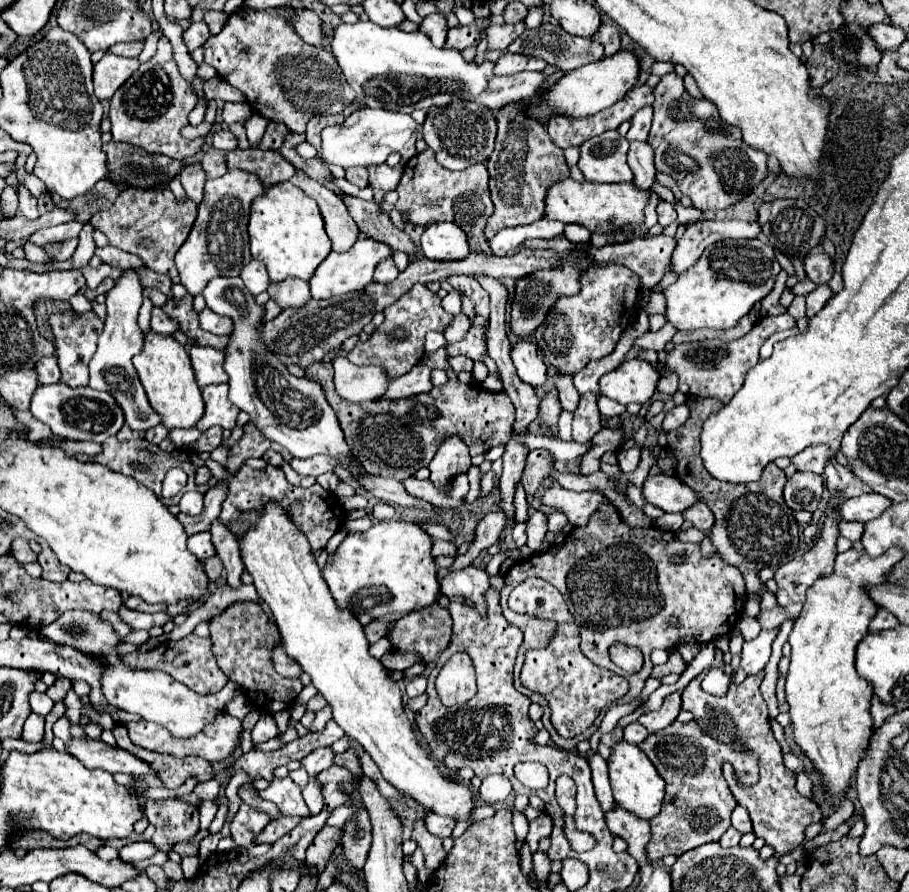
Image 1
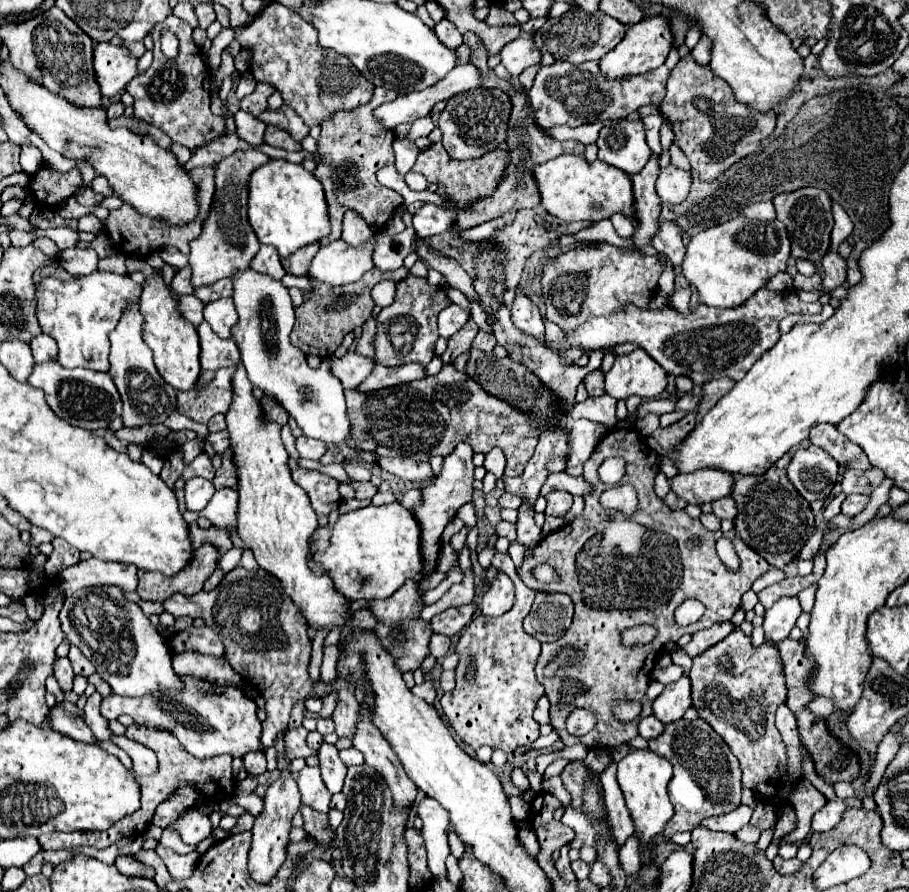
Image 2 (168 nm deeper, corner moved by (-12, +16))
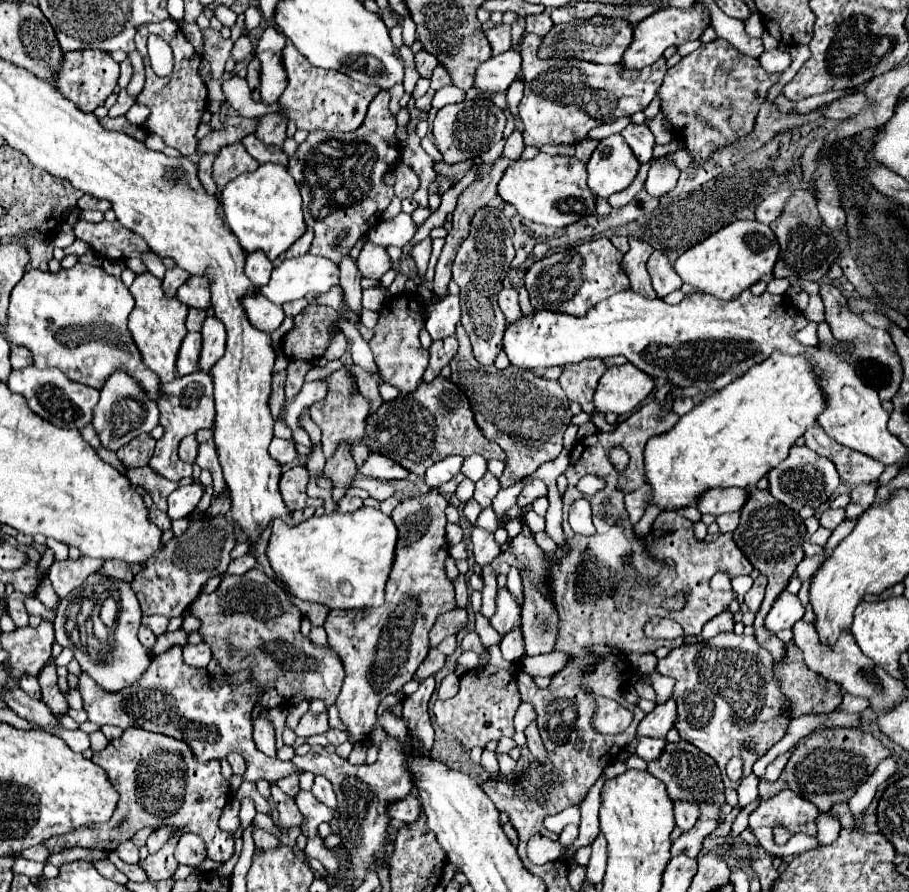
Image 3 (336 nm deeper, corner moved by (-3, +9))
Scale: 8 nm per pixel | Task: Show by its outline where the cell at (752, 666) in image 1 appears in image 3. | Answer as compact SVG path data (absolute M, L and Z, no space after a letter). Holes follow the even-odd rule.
M782 591L782 595L778 595L778 599L774 601L770 613L766 615L766 621L764 621L764 627L770 631L770 633L778 633L778 631L784 631L784 629L792 629L792 625L802 619L804 615L804 607L798 599L798 595L792 595L788 591Z

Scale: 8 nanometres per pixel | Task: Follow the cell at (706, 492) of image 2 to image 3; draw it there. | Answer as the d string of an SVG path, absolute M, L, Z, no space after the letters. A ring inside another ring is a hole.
M716 487L714 491L708 491L706 495L702 495L702 499L698 499L696 509L700 513L712 513L712 515L722 515L722 513L730 513L730 511L740 511L742 505L746 503L748 491L746 489L722 489Z

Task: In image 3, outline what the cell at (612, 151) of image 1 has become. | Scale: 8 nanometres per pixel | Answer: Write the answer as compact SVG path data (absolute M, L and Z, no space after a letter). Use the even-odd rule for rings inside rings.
M610 135L598 143L588 161L588 187L598 197L610 197L612 193L624 191L638 173L638 159L622 135Z

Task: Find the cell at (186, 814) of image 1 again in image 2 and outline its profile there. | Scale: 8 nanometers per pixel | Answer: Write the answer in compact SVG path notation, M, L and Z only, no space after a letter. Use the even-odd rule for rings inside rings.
M185 810L173 824L171 828L175 828L183 842L189 846L197 846L201 840L205 840L207 836L211 836L213 826L209 822L209 816L199 814L197 810Z

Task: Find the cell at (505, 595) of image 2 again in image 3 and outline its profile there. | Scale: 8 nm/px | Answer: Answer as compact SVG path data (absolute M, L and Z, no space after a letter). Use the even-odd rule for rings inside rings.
M508 587L498 589L498 595L496 595L496 613L490 617L490 625L500 635L506 635L510 629L520 625L520 609L514 603L514 597L510 595Z

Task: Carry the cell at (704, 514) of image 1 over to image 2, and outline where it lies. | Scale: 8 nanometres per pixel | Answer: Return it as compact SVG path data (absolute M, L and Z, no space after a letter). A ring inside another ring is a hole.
M733 498L727 500L715 500L713 502L713 514L719 518L735 518L737 516L737 504Z

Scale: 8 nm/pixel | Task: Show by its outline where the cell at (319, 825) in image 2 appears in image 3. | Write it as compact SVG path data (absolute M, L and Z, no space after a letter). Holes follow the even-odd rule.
M272 785L272 799L274 799L274 805L280 813L282 827L290 829L290 827L300 827L302 825L302 813L298 811L294 799L290 795L286 795L278 785Z

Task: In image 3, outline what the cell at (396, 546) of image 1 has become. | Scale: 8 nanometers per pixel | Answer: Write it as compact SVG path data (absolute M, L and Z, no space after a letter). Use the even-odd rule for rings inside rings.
M362 507L354 513L334 511L332 515L310 517L294 527L274 519L266 553L272 569L296 597L318 601L330 609L362 609L382 605L382 591L394 563L396 541L398 531L390 515L374 507Z

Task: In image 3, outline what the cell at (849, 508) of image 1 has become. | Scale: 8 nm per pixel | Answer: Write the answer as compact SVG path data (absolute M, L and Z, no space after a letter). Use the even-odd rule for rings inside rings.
M826 509L820 517L820 525L828 527L828 529L836 529L842 521L846 519L846 511L844 509Z

